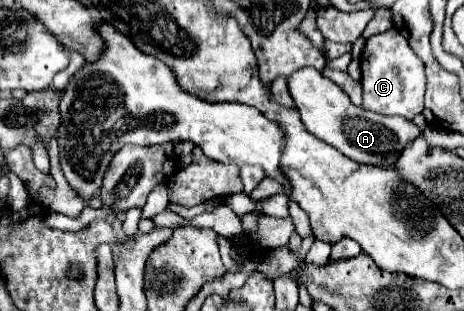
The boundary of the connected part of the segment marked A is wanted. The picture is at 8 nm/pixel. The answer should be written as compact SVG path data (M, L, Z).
M315 67L297 69L293 75L289 75L287 85L307 131L357 163L387 167L391 161L395 161L399 149L403 149L407 141L421 135L421 129L413 121L403 117L383 117L379 113L355 107L347 93Z

